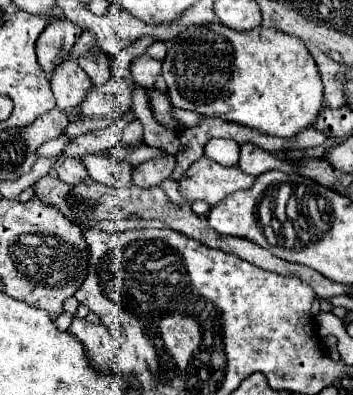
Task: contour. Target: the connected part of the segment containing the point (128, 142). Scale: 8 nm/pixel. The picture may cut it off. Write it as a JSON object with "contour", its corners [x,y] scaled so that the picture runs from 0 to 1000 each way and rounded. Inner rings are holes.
{"contour":[[[394,304],[360,314],[360,324],[337,339],[337,354],[320,375],[303,375],[292,390],[314,390],[331,370],[354,370],[354,375],[382,375],[382,370],[405,370],[411,354],[405,354],[405,319]]]}

